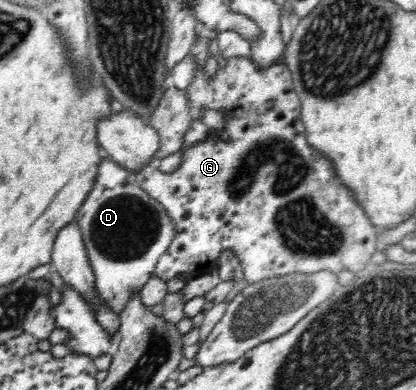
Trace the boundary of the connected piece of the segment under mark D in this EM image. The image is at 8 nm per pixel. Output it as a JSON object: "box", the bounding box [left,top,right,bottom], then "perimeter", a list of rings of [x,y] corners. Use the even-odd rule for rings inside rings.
{"box":[73,154,176,316],"perimeter":[[[102,154],[95,171],[96,176],[91,189],[73,220],[80,227],[85,251],[95,278],[92,285],[95,300],[101,300],[107,310],[120,316],[126,304],[139,294],[150,278],[155,277],[157,262],[176,236],[176,225],[174,225],[174,219],[166,212],[166,207],[160,201],[150,197],[150,194],[138,184],[136,175],[126,171],[108,155]]]}

